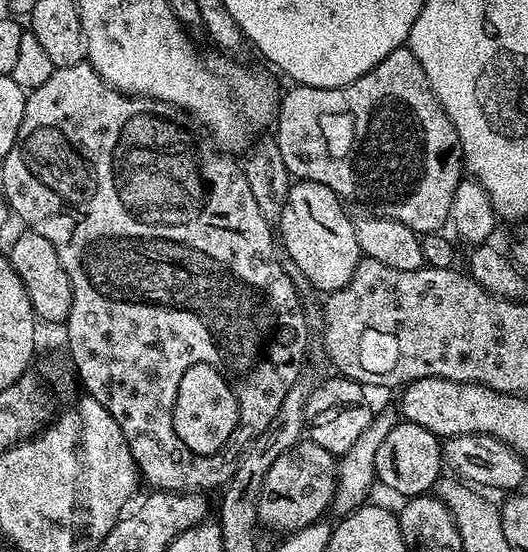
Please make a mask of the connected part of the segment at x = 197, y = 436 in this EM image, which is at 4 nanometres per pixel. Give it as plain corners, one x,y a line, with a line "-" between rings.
195,363
185,370
173,410
173,430
177,430
181,444
197,448
199,456
225,454
228,448
234,447
234,435
238,429
239,397
231,388
230,380
207,363

